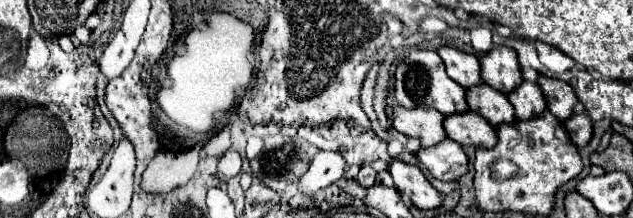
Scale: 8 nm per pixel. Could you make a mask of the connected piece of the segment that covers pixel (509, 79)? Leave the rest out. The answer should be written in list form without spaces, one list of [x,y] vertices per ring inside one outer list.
[[[494,47],[480,57],[480,65],[484,83],[504,95],[514,91],[514,87],[524,81],[516,51],[510,47]]]

